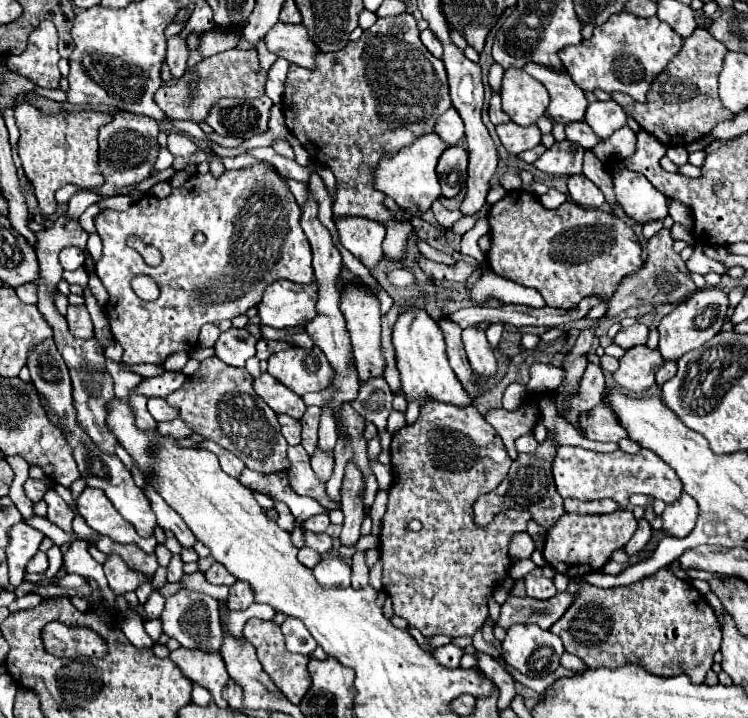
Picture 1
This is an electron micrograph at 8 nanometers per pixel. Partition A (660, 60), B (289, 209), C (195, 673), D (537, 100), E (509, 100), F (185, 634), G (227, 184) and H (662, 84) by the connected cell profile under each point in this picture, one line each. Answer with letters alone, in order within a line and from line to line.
A
B G
C
D E
F
H

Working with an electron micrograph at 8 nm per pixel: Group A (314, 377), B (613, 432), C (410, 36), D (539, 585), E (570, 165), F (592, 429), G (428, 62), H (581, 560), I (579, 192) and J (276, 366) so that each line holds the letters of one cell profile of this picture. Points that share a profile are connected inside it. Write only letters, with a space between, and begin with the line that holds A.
A J
B F
C G
D
E
H
I

